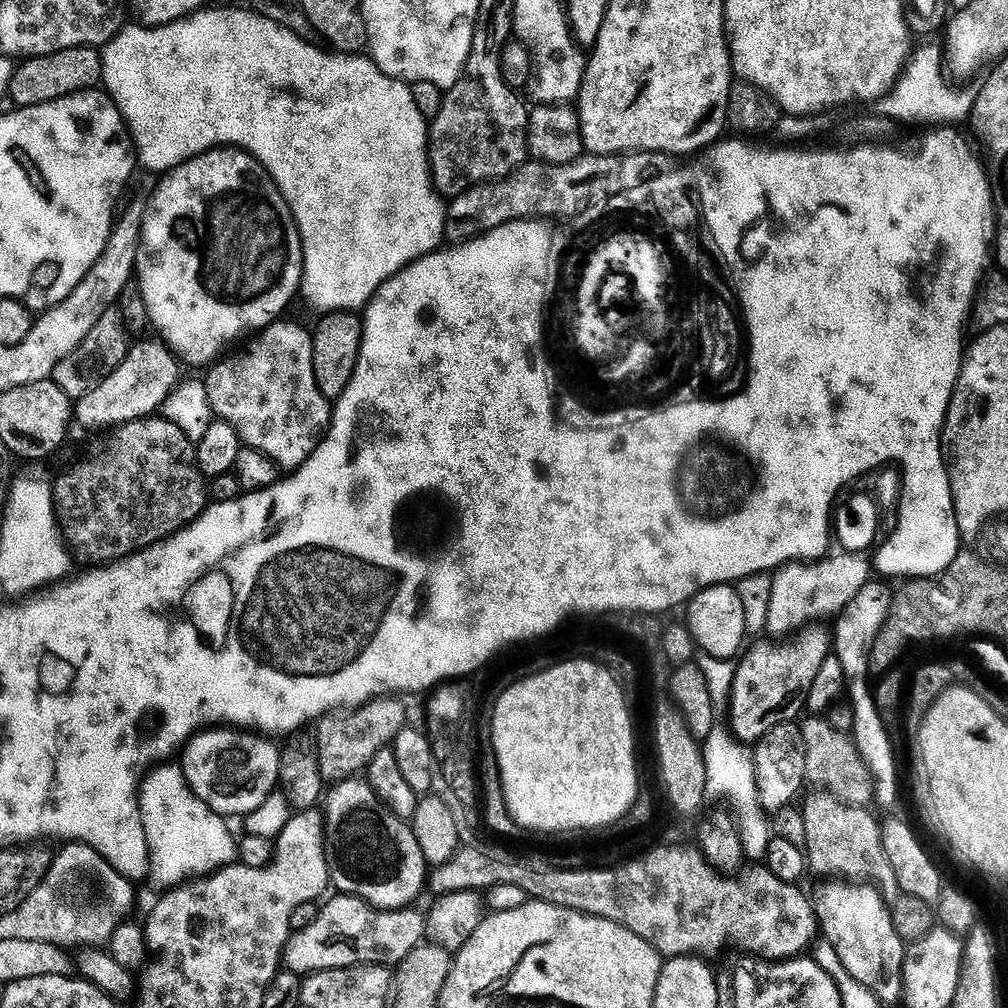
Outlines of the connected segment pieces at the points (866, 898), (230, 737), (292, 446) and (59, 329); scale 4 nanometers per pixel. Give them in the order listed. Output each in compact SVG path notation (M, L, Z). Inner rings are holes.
M828 878L814 895L819 931L836 951L840 964L855 983L868 988L881 1005L900 1004L904 988L906 943L896 933L897 921L884 903L881 889L868 882Z
M222 726L217 730L205 730L192 737L183 749L182 767L188 788L199 800L206 802L206 806L219 816L248 816L256 812L272 796L272 791L280 784L281 749L271 744L271 739L260 734L253 734L248 730L233 730ZM219 756L228 756L232 760L240 760L249 756L256 760L256 777L253 780L228 780L224 772L216 772L216 768L208 759L216 760Z
M277 322L263 329L253 339L257 340L249 348L242 349L237 356L213 363L207 369L206 383L209 406L217 421L232 426L249 449L260 452L281 469L295 470L301 468L320 445L332 423L333 405L324 397L322 390L318 390L318 382L314 378L312 332L300 324L284 323Z
M132 208L124 217L112 225L112 233L98 258L98 262L86 274L86 278L58 306L49 308L33 323L30 334L23 344L28 344L28 380L33 384L51 377L52 371L66 359L87 335L105 311L120 300L128 280L133 279L136 270L136 255L140 249L140 235L144 225L144 208Z

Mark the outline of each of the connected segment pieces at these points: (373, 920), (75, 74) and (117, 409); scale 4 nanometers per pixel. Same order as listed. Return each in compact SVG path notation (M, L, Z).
M333 895L333 900L301 930L286 947L282 964L289 972L311 974L357 968L358 966L397 966L422 944L426 936L425 913L409 906L399 910L372 908L357 896Z
M75 48L62 50L49 56L34 56L13 71L8 87L7 99L13 100L16 108L42 106L70 94L91 92L101 87L104 79L104 58L95 48Z
M153 338L138 345L135 343L123 363L95 388L94 398L100 406L104 404L104 418L114 418L116 414L120 414L123 424L131 424L157 413L181 381L179 367L181 368L181 365L177 357L163 341Z

